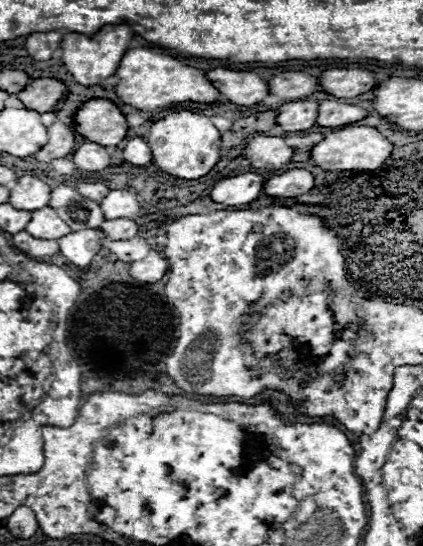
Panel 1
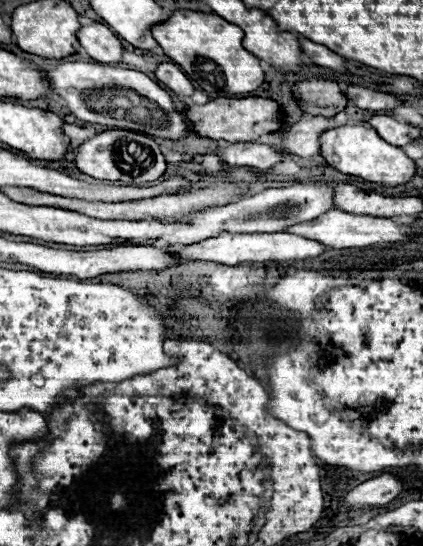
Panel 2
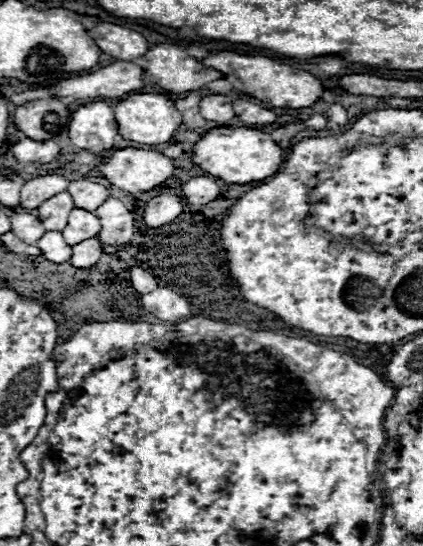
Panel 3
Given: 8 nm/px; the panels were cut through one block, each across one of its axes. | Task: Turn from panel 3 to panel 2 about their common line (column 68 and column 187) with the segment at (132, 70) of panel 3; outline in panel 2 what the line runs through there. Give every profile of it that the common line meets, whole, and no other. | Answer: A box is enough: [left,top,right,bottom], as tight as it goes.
[156,62,194,96]

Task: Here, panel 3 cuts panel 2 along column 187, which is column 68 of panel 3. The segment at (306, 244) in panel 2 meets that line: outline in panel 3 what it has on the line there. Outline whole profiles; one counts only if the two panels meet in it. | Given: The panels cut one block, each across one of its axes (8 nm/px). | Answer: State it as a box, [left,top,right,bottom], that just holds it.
[36,230,72,264]

